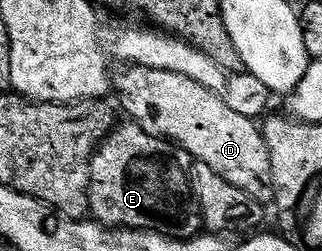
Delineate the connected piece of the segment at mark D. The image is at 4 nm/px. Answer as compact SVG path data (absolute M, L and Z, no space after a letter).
M131 64L120 68L110 78L110 86L120 97L120 106L127 117L136 122L146 132L159 138L166 138L176 146L181 146L187 152L189 159L210 164L222 180L230 180L234 188L242 188L250 196L254 196L265 204L272 202L272 177L270 176L270 152L264 143L261 127L253 119L234 112L210 88L198 84L198 80L190 80L190 76L182 76L178 72L170 72L150 68L149 66L134 66Z

